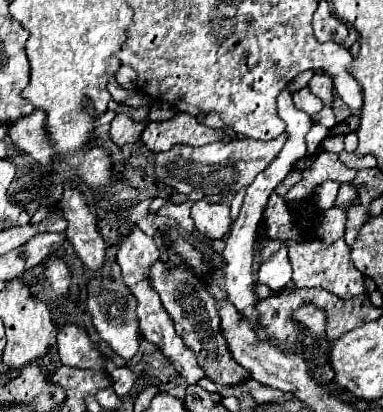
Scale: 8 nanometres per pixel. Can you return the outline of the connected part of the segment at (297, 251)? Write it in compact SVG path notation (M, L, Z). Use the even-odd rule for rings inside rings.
M301 219L299 225L307 233L305 233L303 241L289 241L289 261L293 265L293 285L299 287L299 289L301 287L321 287L321 289L327 289L327 291L335 293L341 299L351 299L351 297L367 293L363 275L355 269L355 265L349 259L351 249L345 243L345 239L339 239L333 245L327 247L323 241L313 237L315 233L309 231L305 219Z

